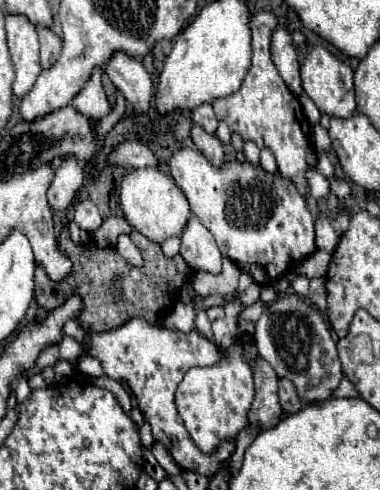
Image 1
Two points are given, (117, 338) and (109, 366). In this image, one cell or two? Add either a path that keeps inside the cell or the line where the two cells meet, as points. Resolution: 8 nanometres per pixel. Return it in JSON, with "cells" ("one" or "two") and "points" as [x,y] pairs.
{"cells":"one","points":[[111,352]]}

